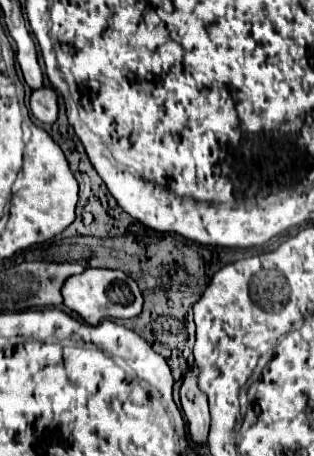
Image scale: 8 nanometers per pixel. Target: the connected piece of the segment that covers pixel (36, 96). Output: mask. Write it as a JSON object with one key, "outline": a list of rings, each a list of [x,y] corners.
{"outline":[[[41,87],[41,89],[33,91],[29,107],[37,121],[41,121],[45,125],[51,125],[57,121],[57,113],[59,113],[57,93],[51,87]]]}

